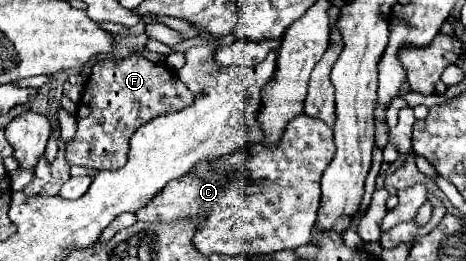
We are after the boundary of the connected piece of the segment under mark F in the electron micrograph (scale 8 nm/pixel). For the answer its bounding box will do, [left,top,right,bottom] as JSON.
[67,53,193,169]

